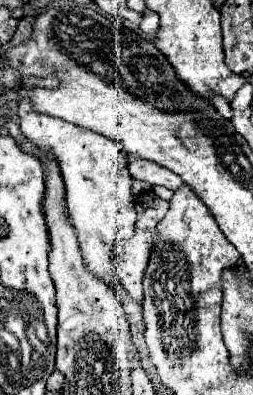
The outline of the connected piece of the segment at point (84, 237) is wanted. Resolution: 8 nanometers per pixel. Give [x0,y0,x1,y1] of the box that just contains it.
[19,98,135,298]

